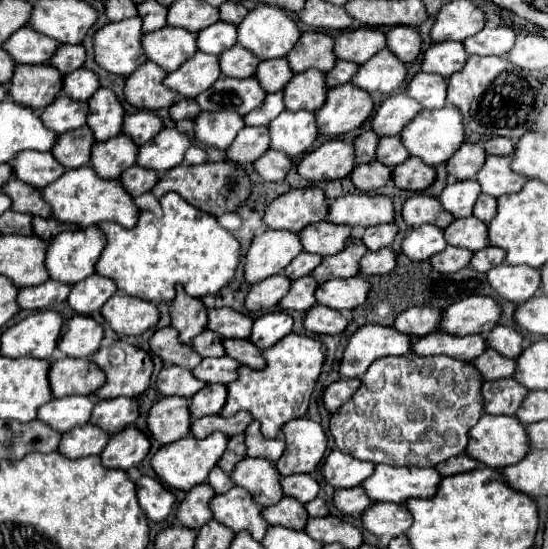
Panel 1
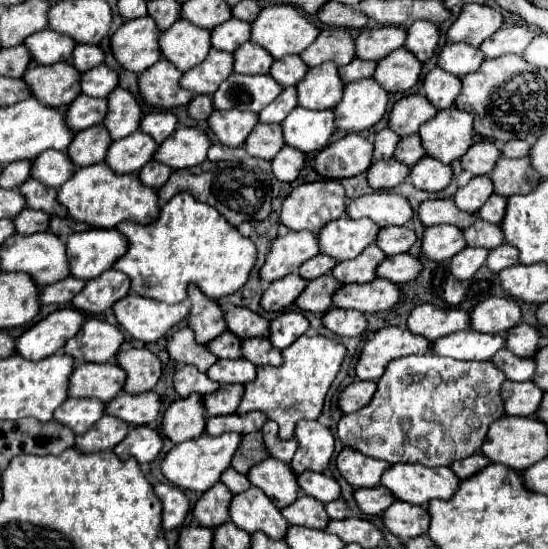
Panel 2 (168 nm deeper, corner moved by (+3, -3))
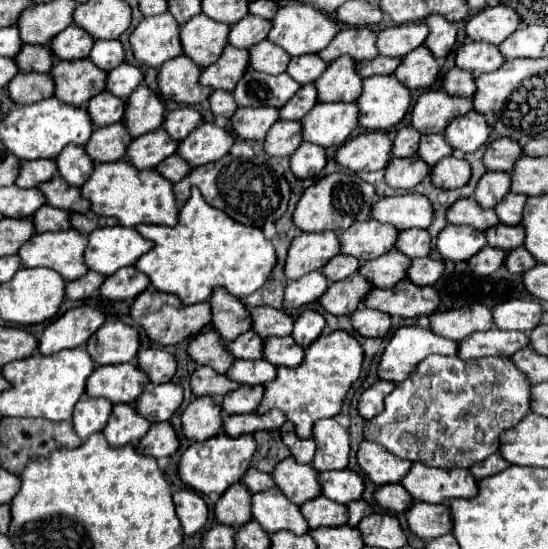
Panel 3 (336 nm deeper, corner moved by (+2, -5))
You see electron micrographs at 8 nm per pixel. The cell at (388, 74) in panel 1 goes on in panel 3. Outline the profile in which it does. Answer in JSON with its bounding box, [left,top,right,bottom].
[395,46,441,90]

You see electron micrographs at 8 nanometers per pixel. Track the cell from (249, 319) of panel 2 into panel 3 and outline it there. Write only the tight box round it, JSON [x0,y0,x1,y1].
[249,306,293,338]

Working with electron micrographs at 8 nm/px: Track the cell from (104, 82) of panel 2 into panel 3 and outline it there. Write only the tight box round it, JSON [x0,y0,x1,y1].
[107,64,145,98]

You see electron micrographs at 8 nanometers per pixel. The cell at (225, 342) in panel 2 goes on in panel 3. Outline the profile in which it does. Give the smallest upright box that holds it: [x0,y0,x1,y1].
[227,330,263,360]

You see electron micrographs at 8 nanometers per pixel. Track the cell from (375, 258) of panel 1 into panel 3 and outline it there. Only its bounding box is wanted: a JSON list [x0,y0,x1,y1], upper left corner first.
[409,258,445,286]

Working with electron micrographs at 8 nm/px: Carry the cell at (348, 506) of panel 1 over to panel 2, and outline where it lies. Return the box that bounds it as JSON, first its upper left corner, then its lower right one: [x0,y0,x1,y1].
[354,486,394,514]

